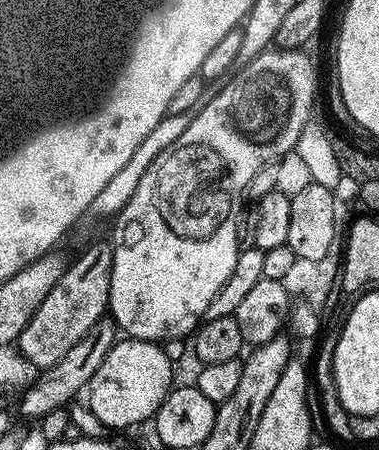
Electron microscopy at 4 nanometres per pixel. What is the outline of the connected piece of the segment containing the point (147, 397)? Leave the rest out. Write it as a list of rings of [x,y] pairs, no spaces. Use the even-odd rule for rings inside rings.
[[[121,337],[106,352],[106,360],[94,372],[94,376],[86,385],[86,405],[92,410],[95,417],[107,427],[109,431],[124,430],[127,426],[134,426],[155,415],[156,409],[164,403],[164,398],[173,387],[173,359],[166,356],[163,345],[156,342],[143,342],[141,338]]]

